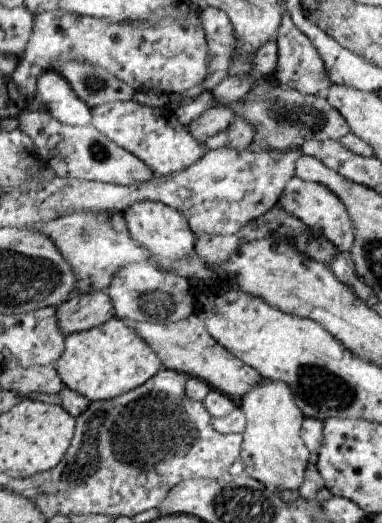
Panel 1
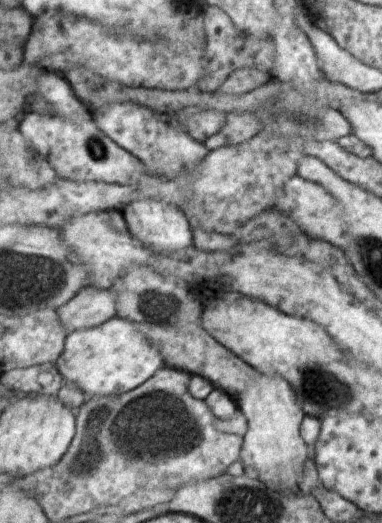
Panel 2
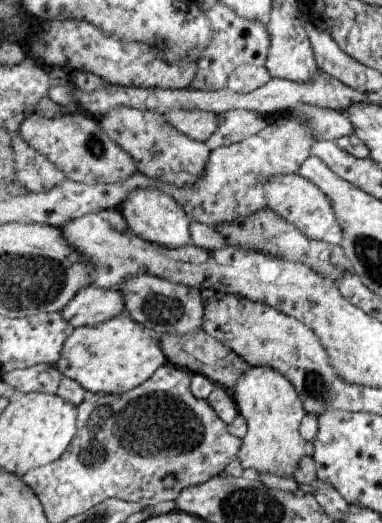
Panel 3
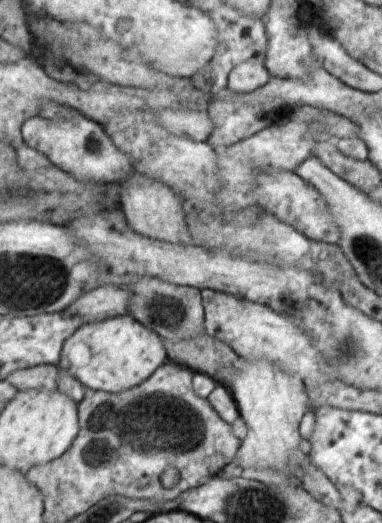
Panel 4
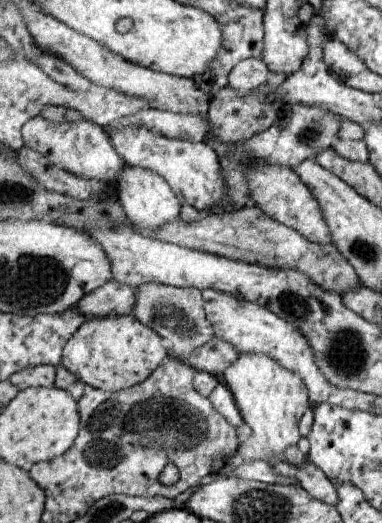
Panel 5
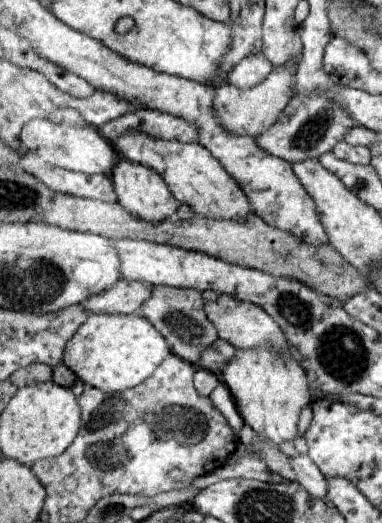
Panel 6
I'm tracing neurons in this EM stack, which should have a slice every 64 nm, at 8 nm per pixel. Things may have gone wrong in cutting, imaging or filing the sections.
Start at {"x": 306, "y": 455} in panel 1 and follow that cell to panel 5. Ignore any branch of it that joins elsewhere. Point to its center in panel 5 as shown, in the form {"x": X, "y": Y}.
{"x": 273, "y": 401}

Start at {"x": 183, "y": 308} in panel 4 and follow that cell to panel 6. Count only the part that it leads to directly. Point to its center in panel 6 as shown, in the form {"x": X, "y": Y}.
{"x": 181, "y": 314}

